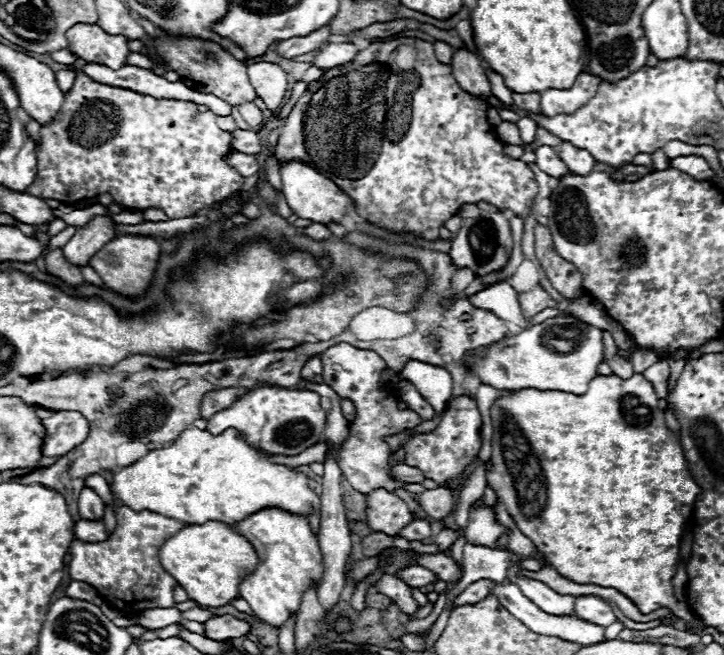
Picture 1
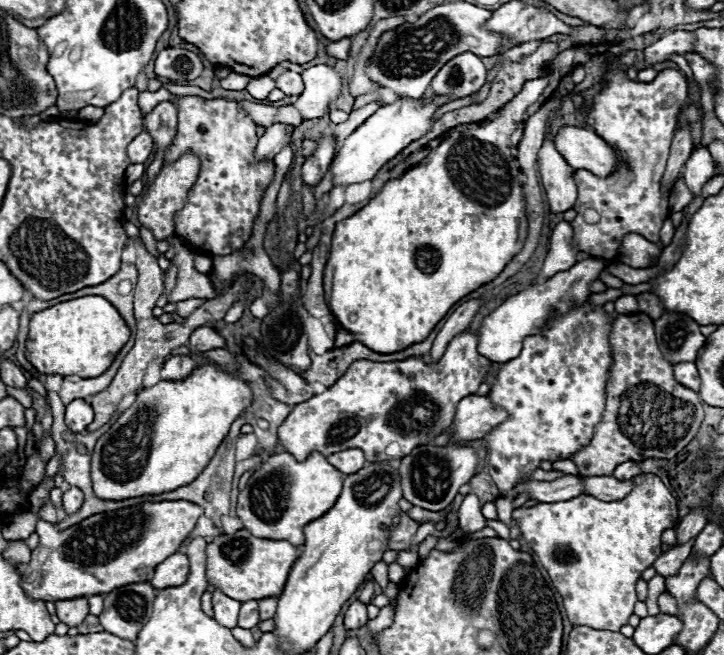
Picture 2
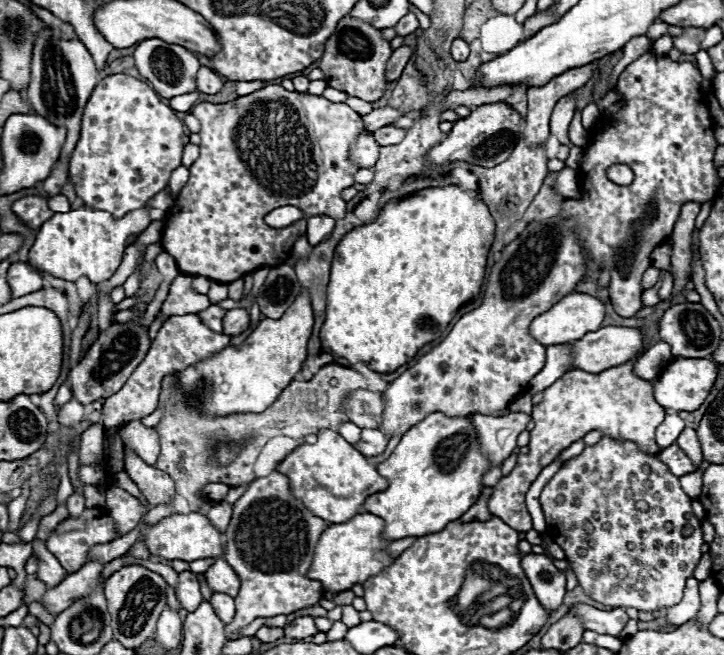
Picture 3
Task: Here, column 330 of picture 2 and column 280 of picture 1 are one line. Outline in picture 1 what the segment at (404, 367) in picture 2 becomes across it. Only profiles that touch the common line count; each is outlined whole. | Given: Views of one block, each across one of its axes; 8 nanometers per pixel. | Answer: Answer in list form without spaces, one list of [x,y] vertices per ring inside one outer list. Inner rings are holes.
[[[256,386],[246,390],[240,398],[234,400],[232,406],[216,412],[208,418],[206,430],[218,436],[228,428],[236,428],[244,434],[250,446],[262,448],[272,454],[294,456],[302,450],[314,446],[320,440],[324,430],[326,416],[320,406],[320,398],[312,390],[288,390],[282,386]]]

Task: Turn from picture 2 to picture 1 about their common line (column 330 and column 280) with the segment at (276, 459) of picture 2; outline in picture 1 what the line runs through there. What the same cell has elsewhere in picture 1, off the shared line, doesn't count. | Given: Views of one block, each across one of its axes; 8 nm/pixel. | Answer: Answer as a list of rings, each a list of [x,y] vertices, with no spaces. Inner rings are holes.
[[[192,426],[190,430],[184,430],[170,446],[152,450],[144,458],[136,460],[134,464],[116,470],[114,478],[112,478],[112,492],[116,494],[116,498],[120,498],[120,502],[124,506],[128,506],[136,512],[150,510],[150,512],[180,520],[184,524],[204,524],[208,520],[234,524],[262,508],[272,508],[272,506],[308,516],[310,506],[320,504],[320,498],[314,494],[314,490],[310,490],[306,486],[308,476],[298,474],[288,466],[272,464],[262,454],[264,454],[264,450],[250,448],[240,438],[240,434],[232,428],[222,432],[220,436],[212,436],[210,432],[198,430]]]

